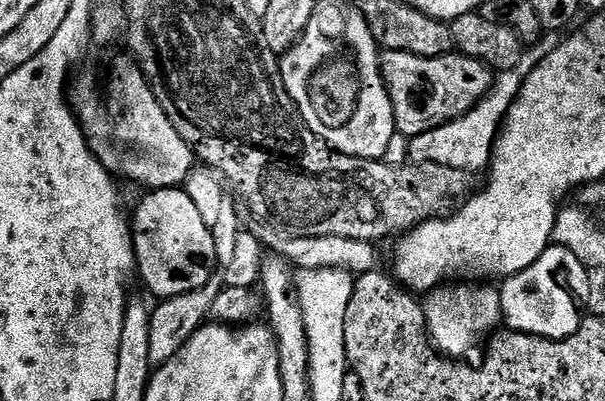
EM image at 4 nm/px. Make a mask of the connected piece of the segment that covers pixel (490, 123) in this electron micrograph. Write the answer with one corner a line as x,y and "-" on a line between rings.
547,32
524,52
516,66
502,71
494,80
490,92
484,96
473,109
459,116
458,119
440,125
436,130
413,136
410,142
410,155
414,163
439,163
456,169
464,169
471,173
489,168
490,155
494,152
494,142
498,140
506,115
519,95
520,89
526,83
536,65
548,57
553,49
561,43
561,36
557,32

